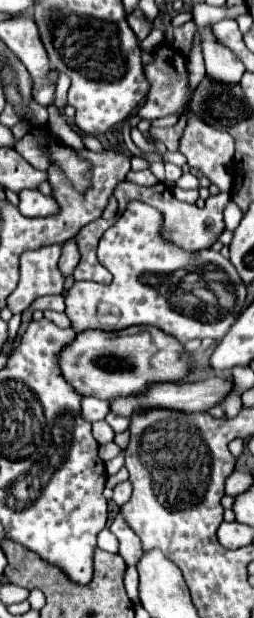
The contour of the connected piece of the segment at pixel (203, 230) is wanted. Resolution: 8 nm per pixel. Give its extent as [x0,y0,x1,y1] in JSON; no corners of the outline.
[113,179,231,251]

